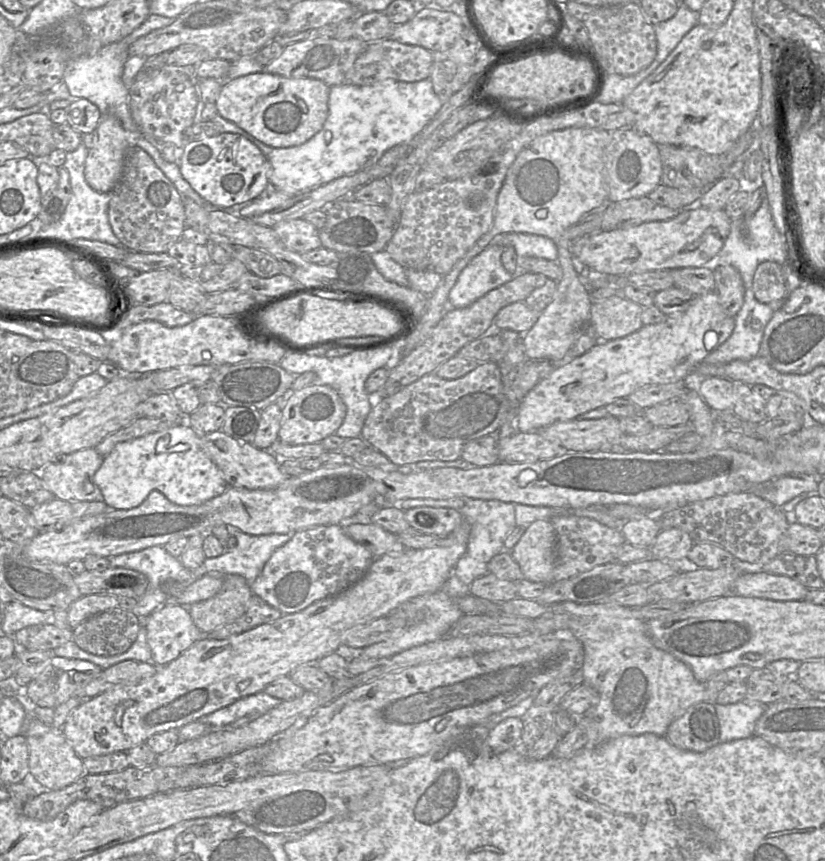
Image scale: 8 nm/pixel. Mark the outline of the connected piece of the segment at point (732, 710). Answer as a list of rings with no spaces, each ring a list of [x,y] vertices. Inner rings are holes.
[[[746,700],[728,704],[715,704],[719,720],[719,741],[721,744],[750,738],[755,734],[755,726],[768,705]]]

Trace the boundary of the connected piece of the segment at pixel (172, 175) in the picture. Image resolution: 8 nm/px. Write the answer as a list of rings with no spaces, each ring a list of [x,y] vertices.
[[[150,14],[147,19],[139,26],[135,34],[130,37],[125,37],[119,42],[110,44],[103,47],[95,55],[83,56],[78,59],[72,60],[67,63],[62,81],[66,84],[71,98],[86,99],[99,109],[101,115],[112,115],[119,120],[125,131],[131,135],[131,146],[136,146],[146,152],[153,160],[155,165],[163,172],[163,174],[172,182],[177,191],[180,193],[181,198],[189,198],[195,203],[209,211],[224,210],[230,214],[236,214],[243,207],[251,202],[244,202],[234,205],[231,208],[220,208],[211,205],[205,201],[189,183],[182,177],[180,168],[177,164],[165,161],[159,150],[148,142],[138,131],[134,123],[129,109],[129,88],[125,86],[122,81],[124,64],[129,58],[128,50],[130,45],[137,39],[149,34],[150,32],[168,26],[174,19],[167,17]]]

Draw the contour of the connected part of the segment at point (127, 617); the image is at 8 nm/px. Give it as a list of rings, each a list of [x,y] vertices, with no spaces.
[[[115,607],[92,616],[73,629],[73,641],[84,651],[99,656],[114,656],[127,651],[141,628],[140,618],[132,611]]]

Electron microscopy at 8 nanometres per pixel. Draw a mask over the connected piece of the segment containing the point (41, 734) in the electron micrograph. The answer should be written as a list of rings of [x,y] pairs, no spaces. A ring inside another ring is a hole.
[[[25,712],[25,732],[22,734],[26,736],[28,744],[30,776],[43,789],[65,788],[86,773],[83,760],[76,754],[62,729],[46,725],[38,719],[30,719],[27,722]]]

